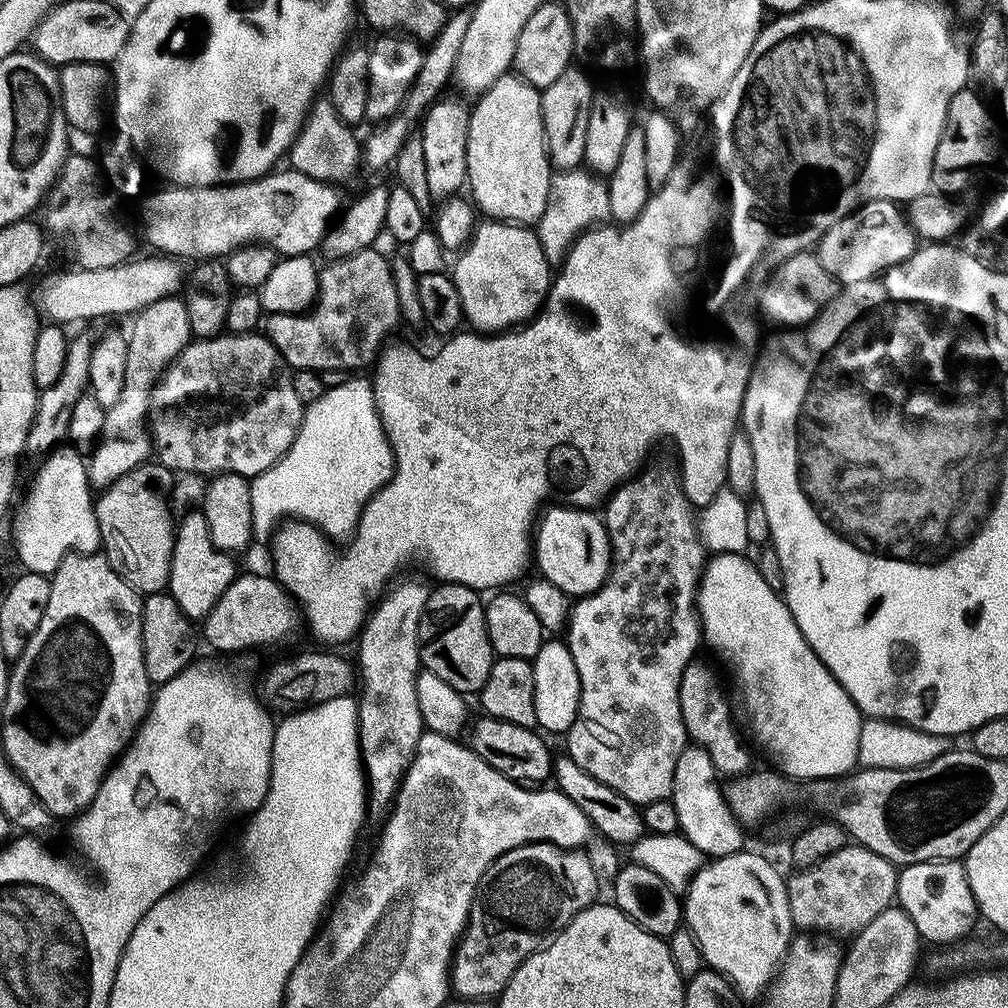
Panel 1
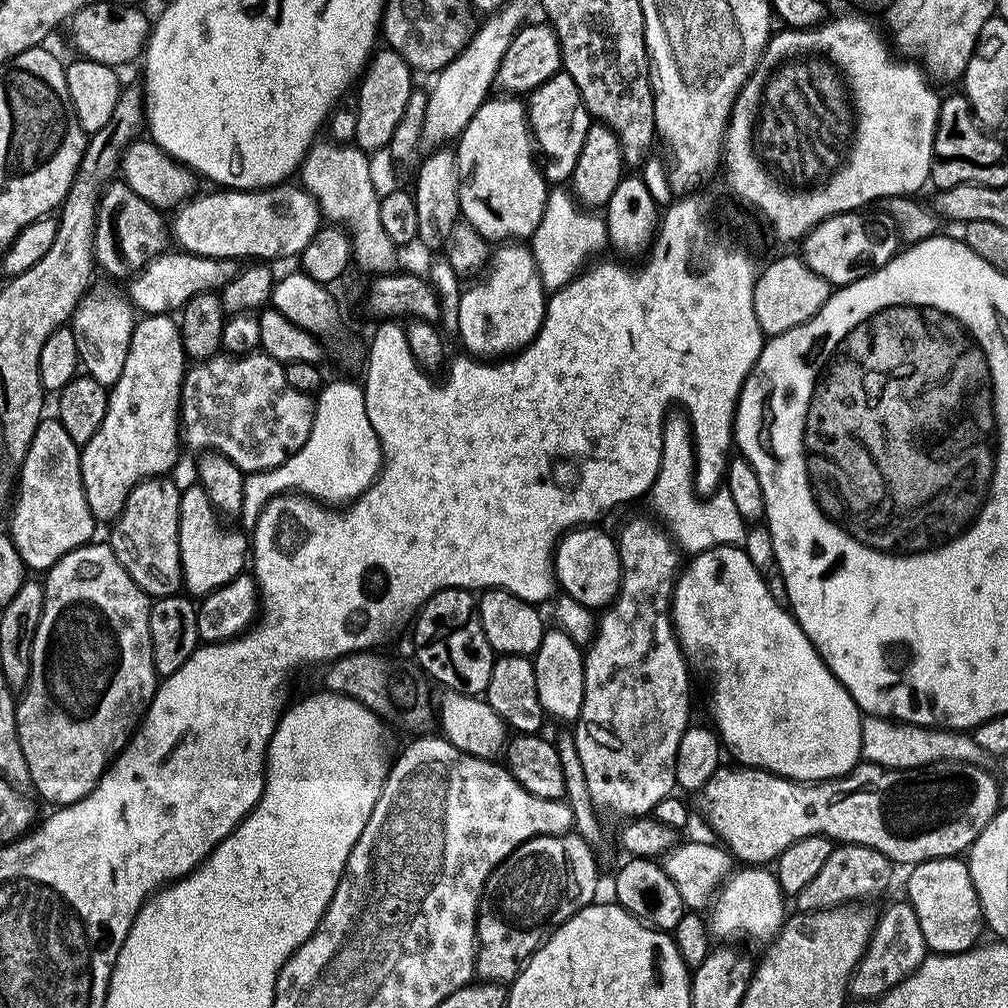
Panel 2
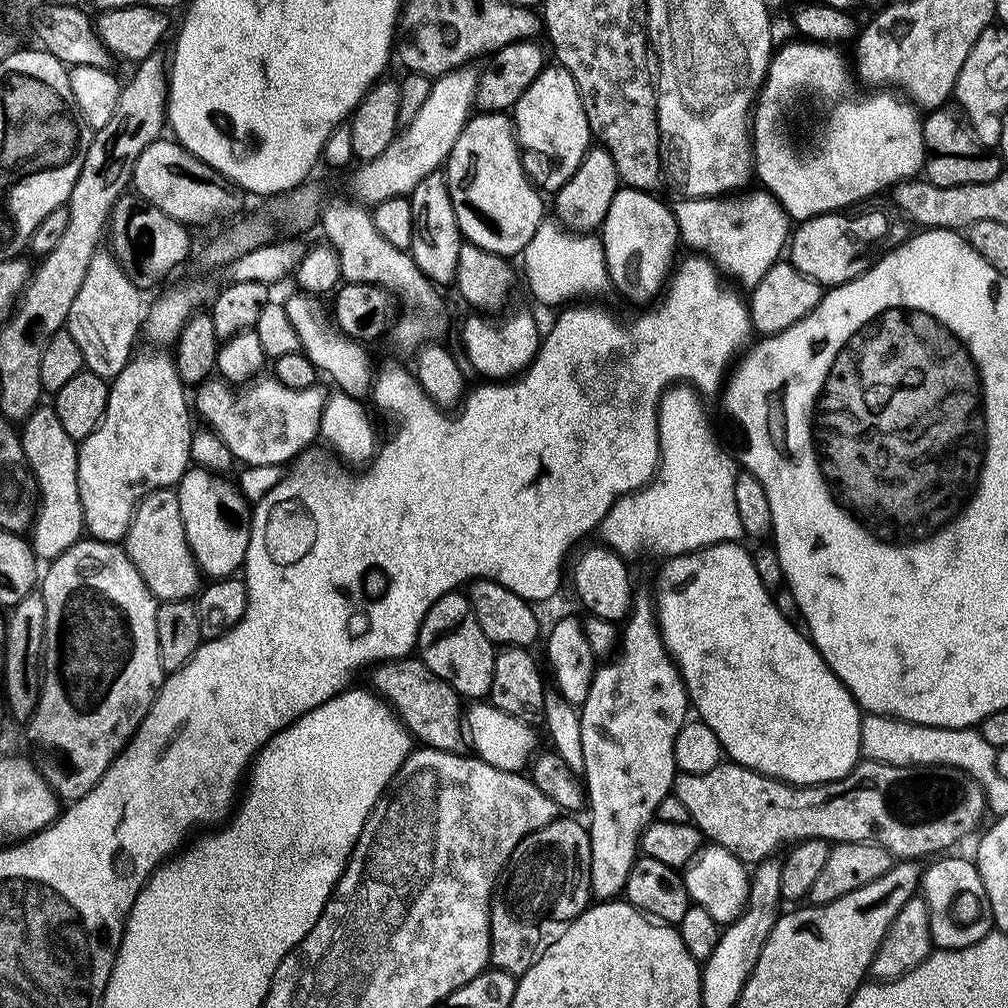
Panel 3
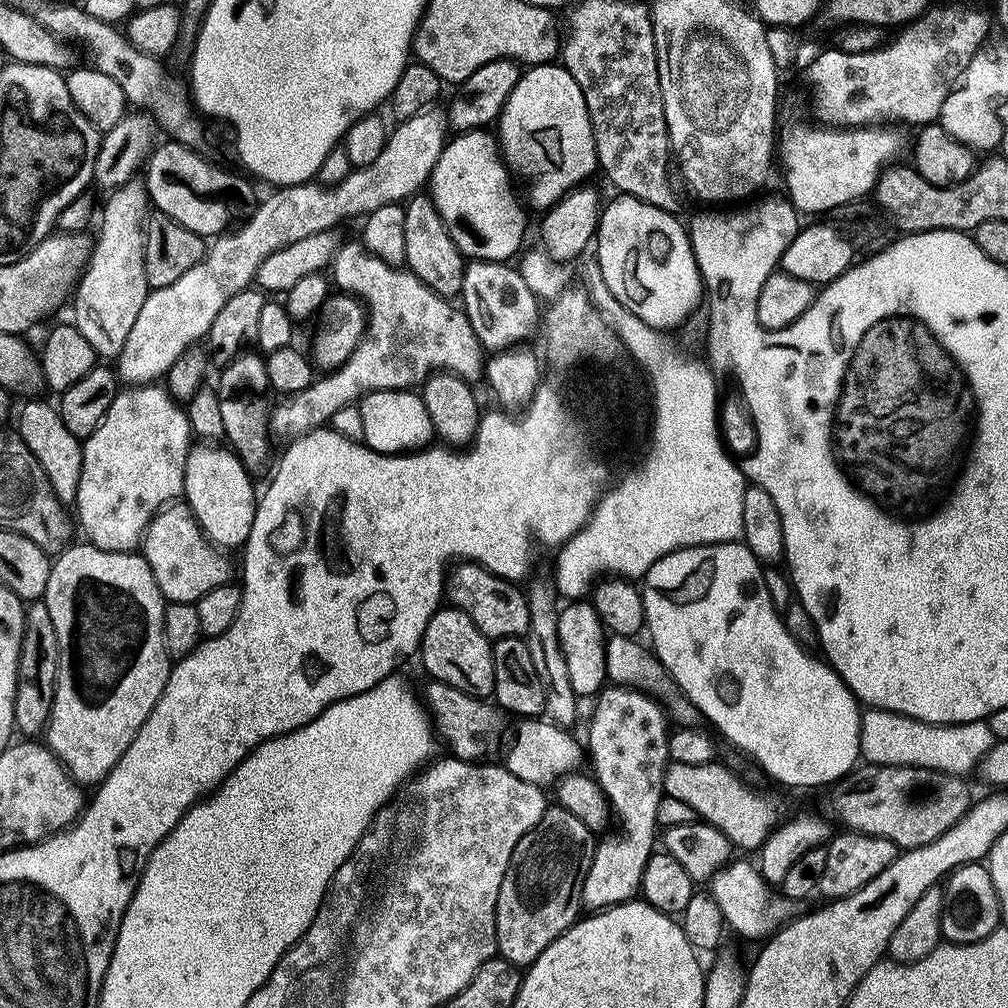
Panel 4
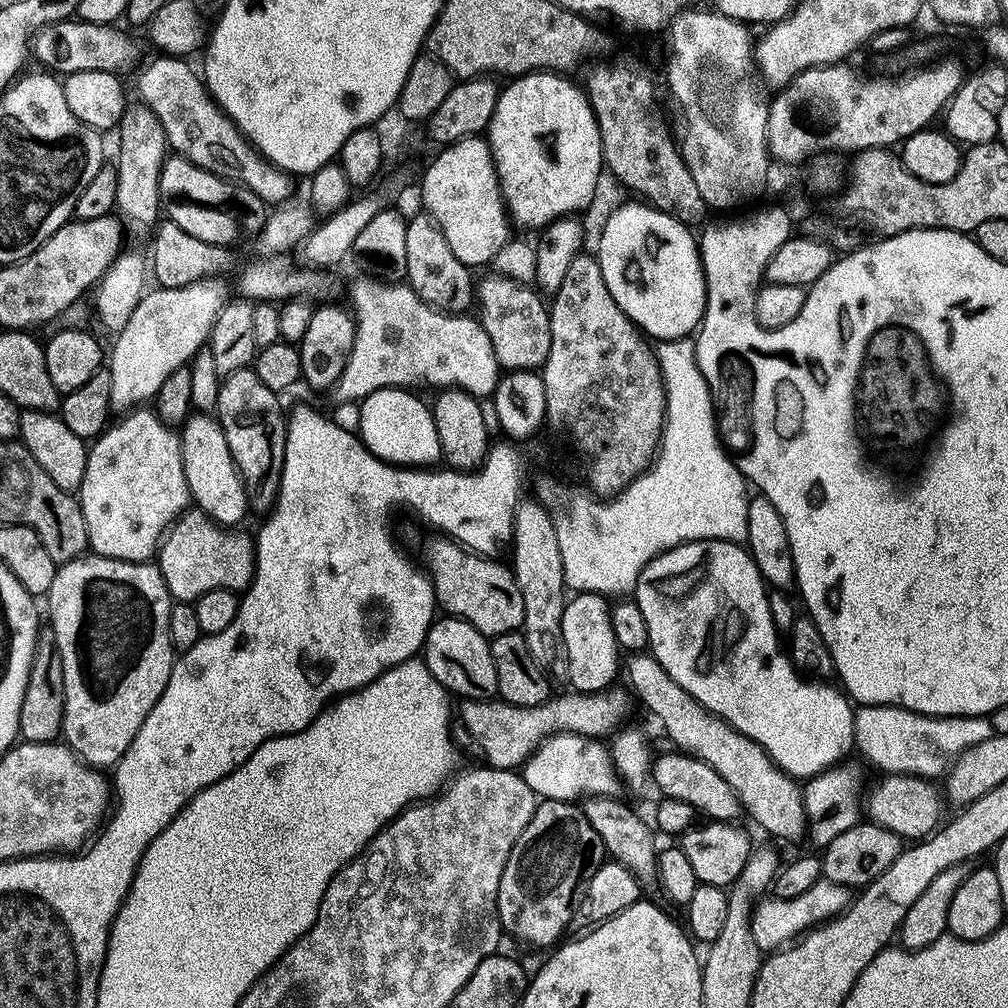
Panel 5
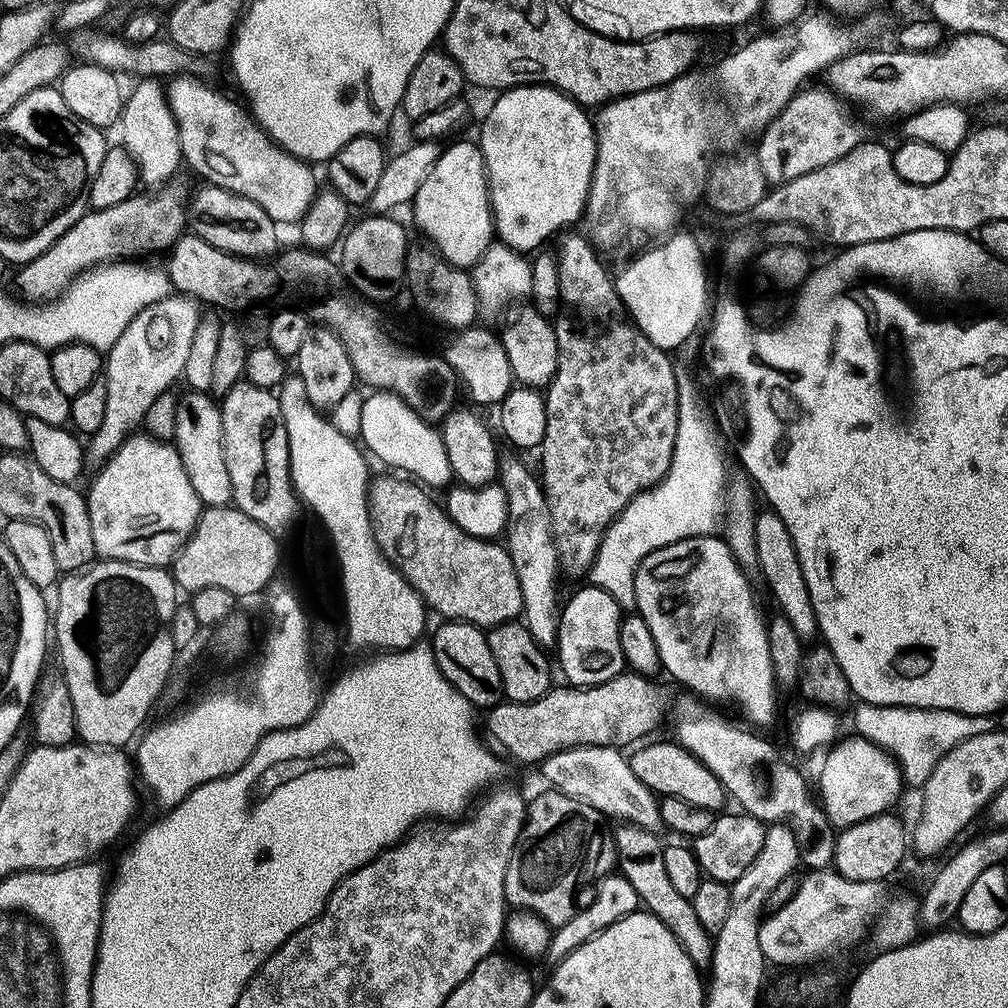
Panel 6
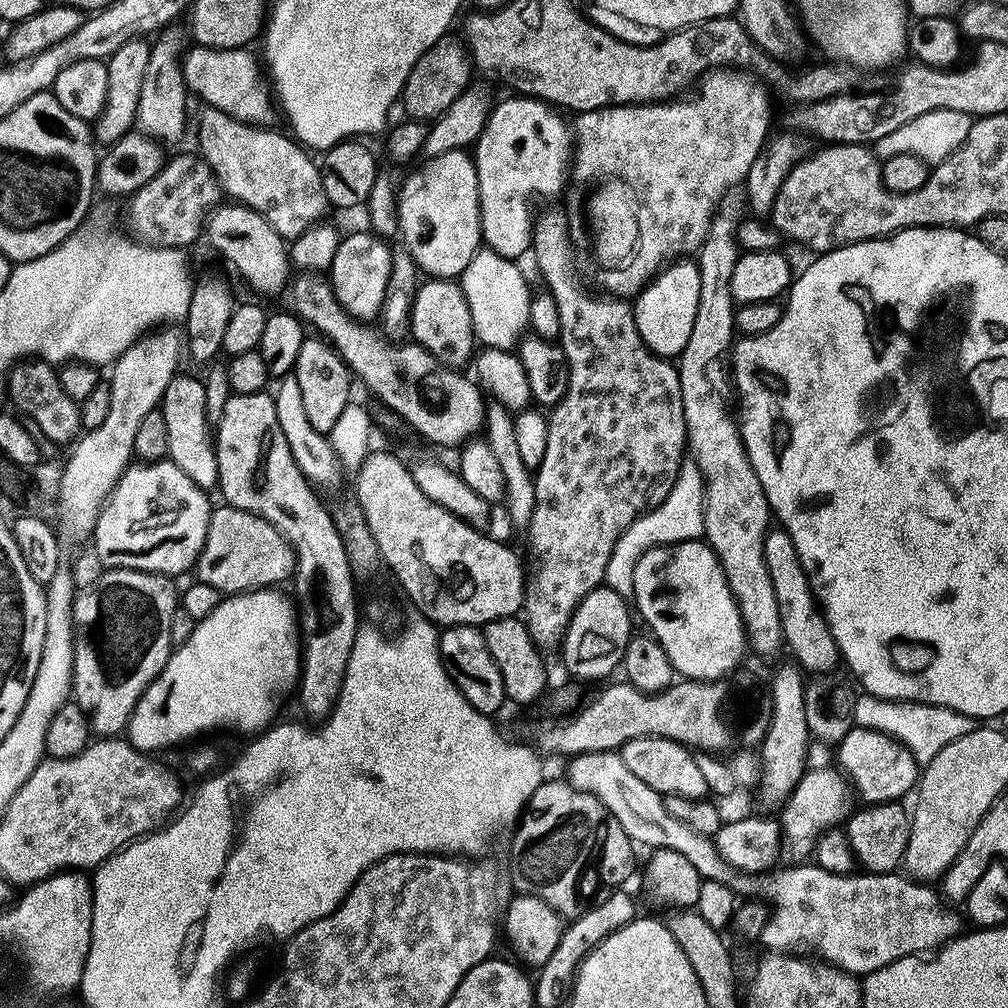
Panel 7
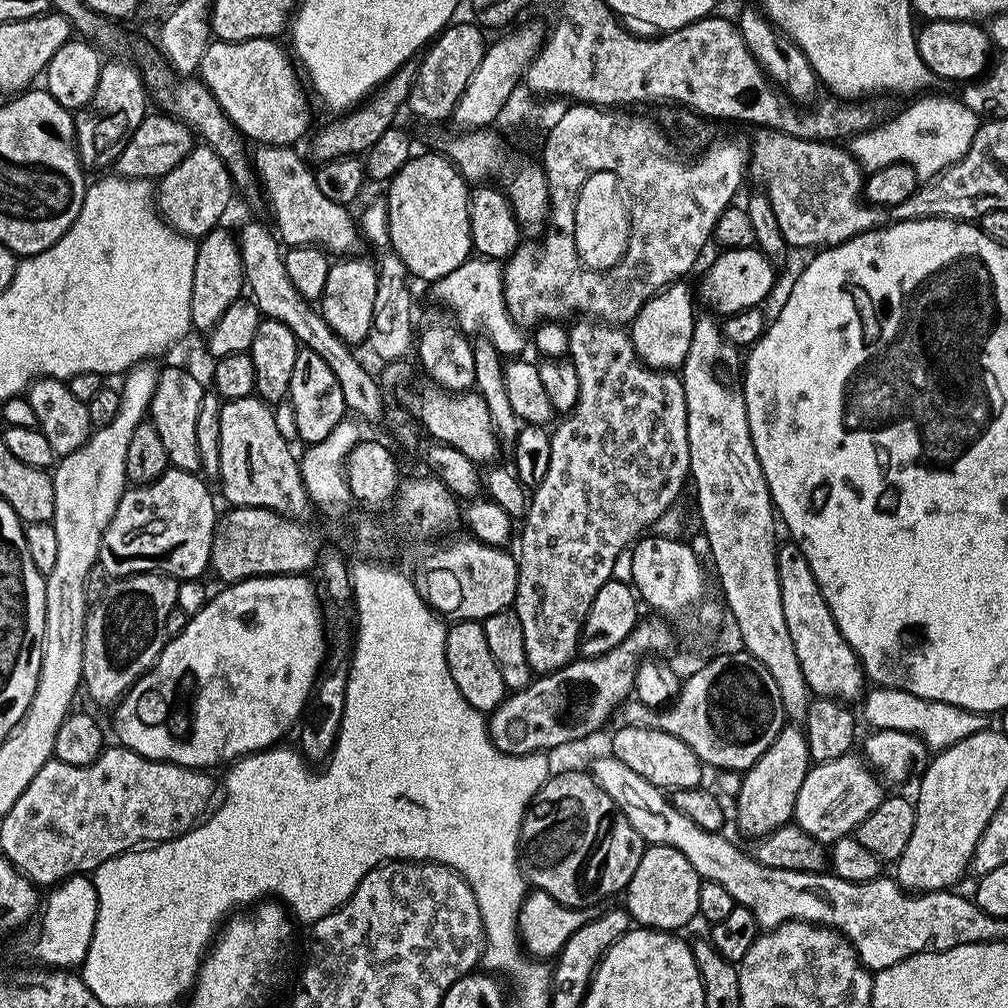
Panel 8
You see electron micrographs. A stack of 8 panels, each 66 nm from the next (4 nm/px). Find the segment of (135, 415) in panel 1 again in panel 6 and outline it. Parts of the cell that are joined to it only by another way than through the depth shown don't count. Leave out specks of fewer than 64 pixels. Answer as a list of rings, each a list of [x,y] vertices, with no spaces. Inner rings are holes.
[[[133,434],[125,440],[121,448],[117,448],[103,461],[101,468],[104,469],[97,474],[92,489],[87,489],[86,492],[90,530],[94,530],[97,557],[151,568],[171,565],[176,553],[180,551],[180,545],[185,544],[196,529],[196,519],[202,511],[198,494],[194,486],[190,486],[186,466],[182,466],[182,458],[176,447],[147,434]]]

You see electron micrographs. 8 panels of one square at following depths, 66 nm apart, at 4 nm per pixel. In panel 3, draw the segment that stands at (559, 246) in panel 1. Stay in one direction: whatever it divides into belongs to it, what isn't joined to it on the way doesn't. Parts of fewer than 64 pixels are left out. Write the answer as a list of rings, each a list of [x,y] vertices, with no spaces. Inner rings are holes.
[[[545,218],[534,230],[534,238],[524,247],[522,261],[524,260],[524,280],[532,291],[532,296],[540,304],[567,305],[574,296],[576,298],[596,298],[600,291],[609,287],[608,267],[606,266],[606,254],[604,253],[604,242],[599,235],[581,234],[570,232],[559,220]]]

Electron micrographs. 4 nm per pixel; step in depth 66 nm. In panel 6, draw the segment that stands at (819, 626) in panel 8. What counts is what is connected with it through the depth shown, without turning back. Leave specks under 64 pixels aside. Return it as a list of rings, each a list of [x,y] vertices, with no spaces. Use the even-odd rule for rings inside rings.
[[[760,510],[754,522],[754,546],[756,547],[756,568],[762,579],[768,583],[772,596],[776,599],[776,608],[786,618],[790,618],[790,626],[801,638],[816,636],[816,615],[810,602],[810,594],[806,590],[806,578],[802,578],[802,566],[798,562],[798,550],[794,550],[794,538],[790,538],[790,530],[786,530],[786,522],[778,518],[771,510]]]

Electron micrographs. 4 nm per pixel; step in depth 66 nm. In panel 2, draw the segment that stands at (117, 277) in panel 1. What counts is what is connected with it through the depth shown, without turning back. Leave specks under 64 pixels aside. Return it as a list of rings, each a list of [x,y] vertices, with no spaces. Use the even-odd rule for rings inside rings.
[[[165,250],[131,277],[127,295],[134,308],[145,315],[172,314],[180,311],[194,294],[224,289],[237,271],[235,259],[212,259],[181,250]]]

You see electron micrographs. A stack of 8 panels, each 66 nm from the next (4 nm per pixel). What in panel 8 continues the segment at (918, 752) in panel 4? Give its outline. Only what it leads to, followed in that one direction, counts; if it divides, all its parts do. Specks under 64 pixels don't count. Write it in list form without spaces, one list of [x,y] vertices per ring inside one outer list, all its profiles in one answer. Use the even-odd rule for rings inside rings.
[[[876,686],[871,690],[865,691],[862,696],[862,701],[864,700],[862,720],[863,723],[865,720],[869,724],[867,726],[869,729],[906,730],[918,737],[928,750],[943,750],[954,746],[954,742],[962,738],[970,738],[970,734],[985,731],[985,717],[979,712],[971,712],[946,702],[918,698],[918,694],[910,694],[901,688]]]

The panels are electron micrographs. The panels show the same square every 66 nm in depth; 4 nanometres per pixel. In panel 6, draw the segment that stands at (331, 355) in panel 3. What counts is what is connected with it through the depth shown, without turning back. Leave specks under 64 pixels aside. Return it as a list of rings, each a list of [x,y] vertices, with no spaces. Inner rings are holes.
[[[378,390],[365,397],[359,437],[365,449],[392,467],[389,469],[404,473],[429,489],[442,488],[453,481],[441,431],[392,392]]]

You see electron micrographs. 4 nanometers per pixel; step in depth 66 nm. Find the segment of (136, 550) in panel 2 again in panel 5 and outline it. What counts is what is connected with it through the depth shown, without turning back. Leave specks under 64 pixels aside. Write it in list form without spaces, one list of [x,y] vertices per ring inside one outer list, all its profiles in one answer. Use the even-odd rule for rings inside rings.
[[[195,506],[189,507],[172,523],[160,542],[158,567],[173,601],[195,602],[215,588],[247,589],[256,571],[256,550],[253,537],[240,531],[244,530],[217,524]]]

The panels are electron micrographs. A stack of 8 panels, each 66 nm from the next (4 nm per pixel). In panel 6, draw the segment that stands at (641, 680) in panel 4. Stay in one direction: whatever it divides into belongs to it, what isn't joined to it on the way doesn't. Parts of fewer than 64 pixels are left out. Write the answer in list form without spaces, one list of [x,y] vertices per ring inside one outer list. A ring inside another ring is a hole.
[[[684,694],[677,704],[675,701],[675,743],[681,744],[712,771],[714,778],[722,782],[725,793],[740,803],[741,813],[758,818],[768,826],[783,822],[791,828],[805,869],[831,869],[836,832],[824,817],[824,809],[814,802],[813,793],[812,796],[808,793],[803,774],[794,765],[787,764],[779,750],[766,737],[756,733],[759,731],[739,728],[706,707],[705,703],[688,694]]]

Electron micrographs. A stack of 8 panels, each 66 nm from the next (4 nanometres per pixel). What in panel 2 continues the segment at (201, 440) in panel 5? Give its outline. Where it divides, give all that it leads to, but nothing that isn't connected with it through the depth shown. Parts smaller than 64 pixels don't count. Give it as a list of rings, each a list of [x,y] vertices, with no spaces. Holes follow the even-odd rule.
[[[193,486],[185,492],[183,489],[178,503],[178,550],[184,575],[182,588],[189,597],[203,598],[245,571],[250,560],[250,540],[243,531],[235,532],[220,525],[221,517],[203,488]]]

